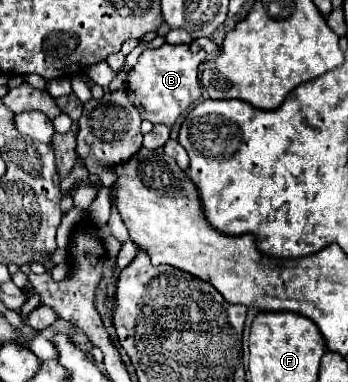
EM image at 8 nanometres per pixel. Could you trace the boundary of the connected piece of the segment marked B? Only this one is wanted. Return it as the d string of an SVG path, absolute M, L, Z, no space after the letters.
M163 44L155 50L145 50L127 82L127 94L131 102L139 108L143 120L151 120L153 124L171 126L181 112L201 100L199 88L199 66L205 60L205 52L191 52L189 44Z

